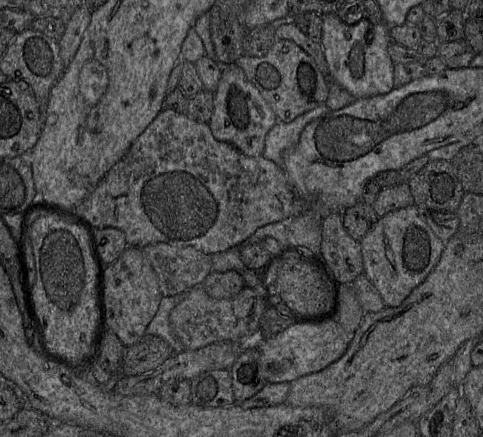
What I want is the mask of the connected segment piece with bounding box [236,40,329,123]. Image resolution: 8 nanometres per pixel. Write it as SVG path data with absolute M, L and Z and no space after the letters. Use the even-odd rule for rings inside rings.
M277 40L265 56L243 55L236 61L236 65L259 90L278 121L289 123L298 116L325 104L328 97L329 78L321 72L313 58L292 41Z

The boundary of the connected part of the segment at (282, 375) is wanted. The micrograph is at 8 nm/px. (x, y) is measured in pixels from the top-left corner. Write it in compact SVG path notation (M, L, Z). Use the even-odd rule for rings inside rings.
M336 316L318 323L292 323L271 338L261 336L260 372L267 383L293 382L319 372L340 359L346 352L353 335L347 334L336 321Z

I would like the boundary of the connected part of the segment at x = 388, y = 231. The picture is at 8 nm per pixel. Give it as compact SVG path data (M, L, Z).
M410 205L397 209L379 218L360 241L364 273L380 294L386 307L395 308L409 296L414 288L421 284L438 263L445 242L439 239L423 219L423 212L417 206Z

